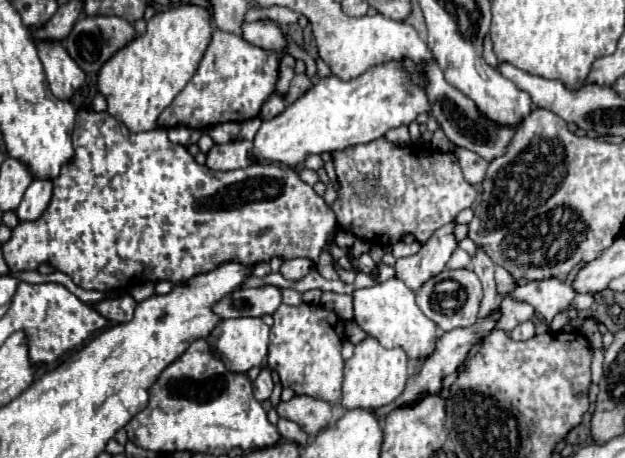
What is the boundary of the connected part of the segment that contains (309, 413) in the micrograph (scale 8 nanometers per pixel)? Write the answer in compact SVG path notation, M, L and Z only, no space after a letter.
M294 396L288 402L280 402L276 406L276 412L296 422L308 436L316 436L320 430L324 430L330 424L330 404L314 400L310 396Z

